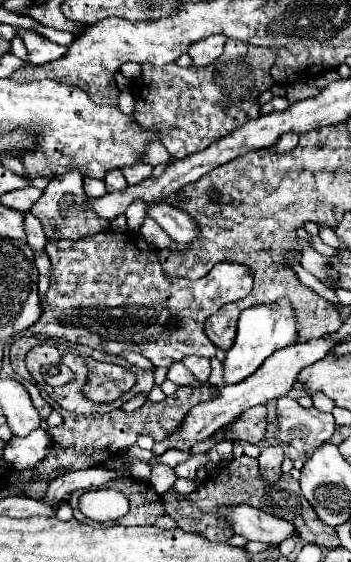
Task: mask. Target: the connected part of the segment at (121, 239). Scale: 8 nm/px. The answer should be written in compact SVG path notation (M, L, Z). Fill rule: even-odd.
M97 232L75 242L71 240L49 240L45 252L51 260L49 268L49 290L43 302L41 318L29 328L33 334L43 334L53 340L67 340L75 344L85 344L89 348L107 354L137 352L149 358L155 366L169 368L177 362L177 350L193 350L195 356L213 358L217 348L205 336L205 320L215 314L221 306L245 298L253 288L251 268L237 262L219 262L201 280L179 280L167 278L159 264L159 250L143 240L141 234L125 232Z

